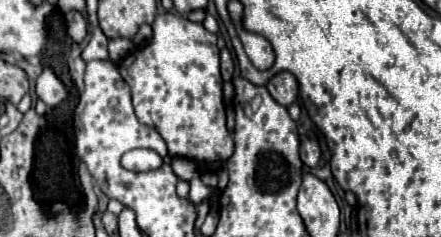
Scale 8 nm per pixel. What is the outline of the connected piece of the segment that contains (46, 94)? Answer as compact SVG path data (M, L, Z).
M43 69L41 77L37 79L37 95L51 107L55 107L67 99L67 91L65 91L63 83L57 79L57 75L51 69Z

